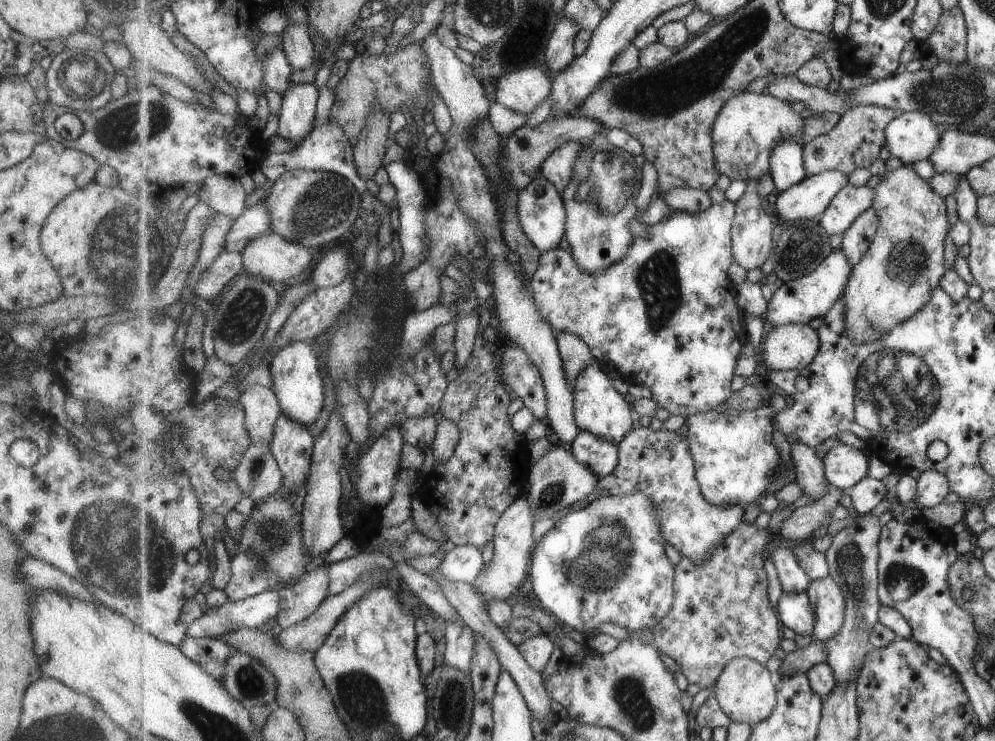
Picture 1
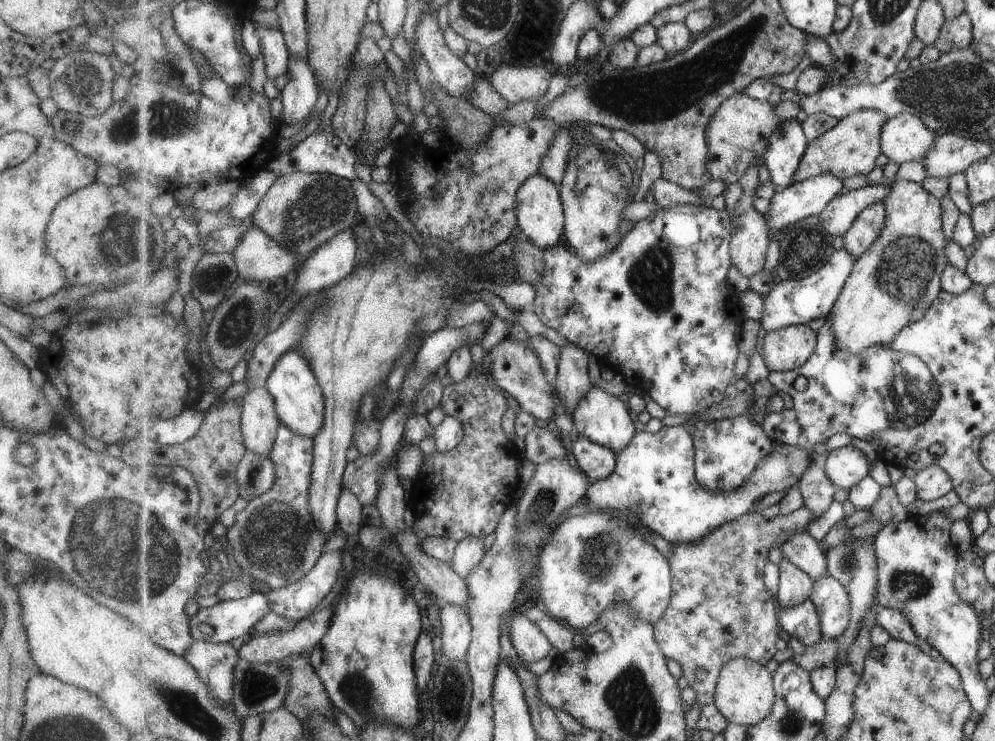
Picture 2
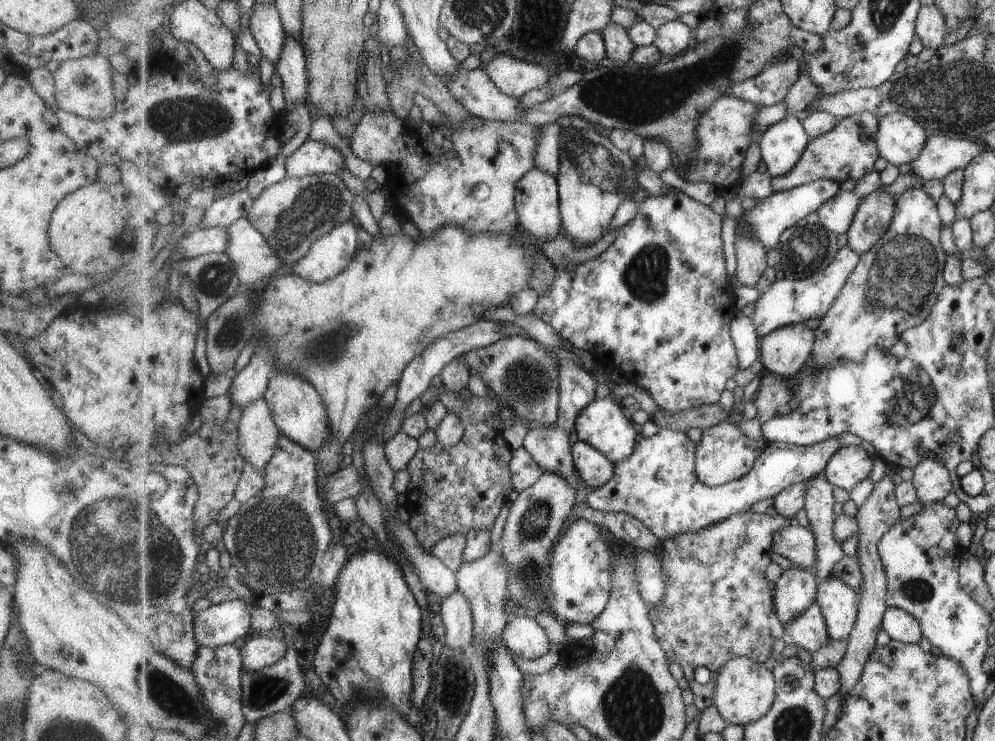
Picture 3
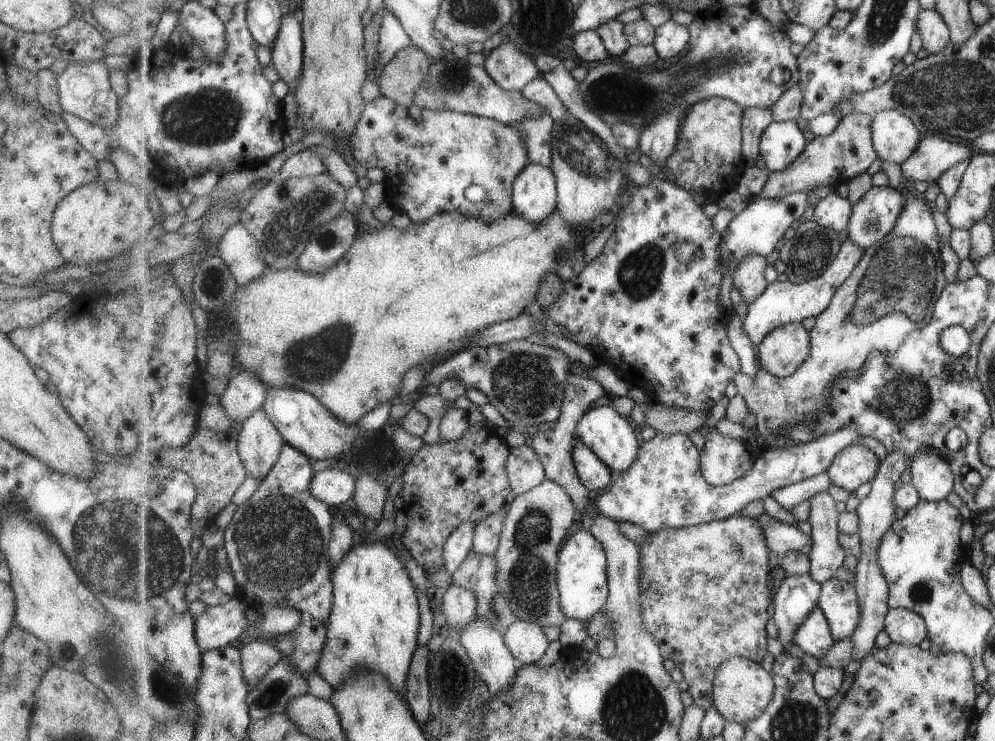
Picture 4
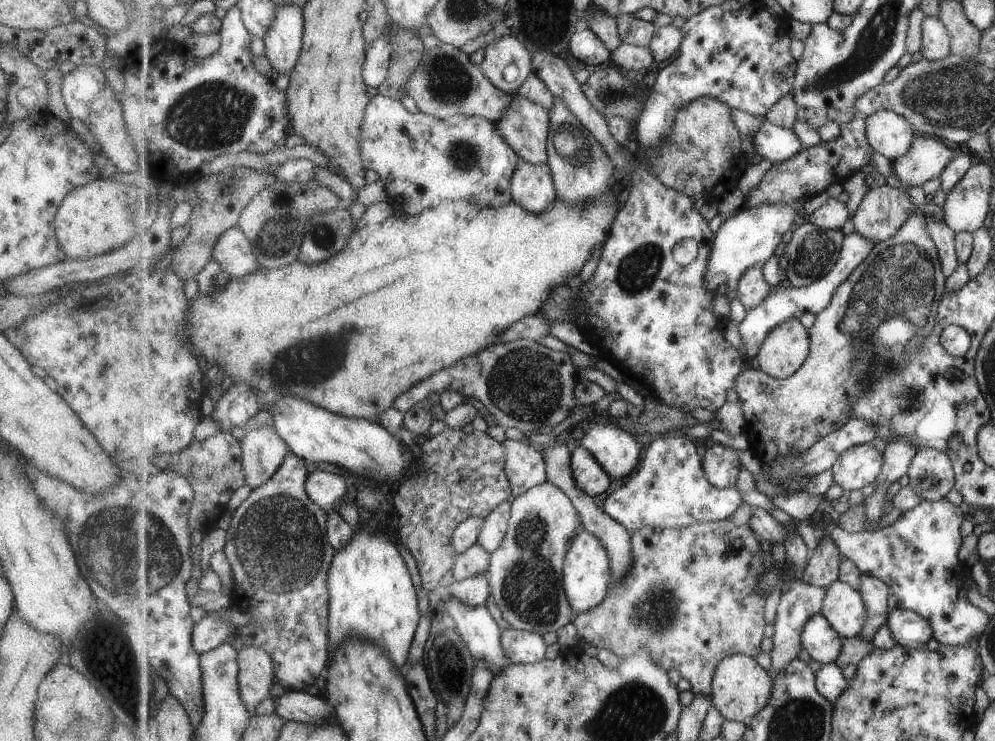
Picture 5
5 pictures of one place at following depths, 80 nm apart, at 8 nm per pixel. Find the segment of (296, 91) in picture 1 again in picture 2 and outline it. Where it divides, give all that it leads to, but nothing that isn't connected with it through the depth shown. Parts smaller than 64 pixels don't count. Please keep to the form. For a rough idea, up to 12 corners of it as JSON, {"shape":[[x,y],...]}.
{"shape":[[290,54],[281,123],[305,120],[319,86],[305,57]]}

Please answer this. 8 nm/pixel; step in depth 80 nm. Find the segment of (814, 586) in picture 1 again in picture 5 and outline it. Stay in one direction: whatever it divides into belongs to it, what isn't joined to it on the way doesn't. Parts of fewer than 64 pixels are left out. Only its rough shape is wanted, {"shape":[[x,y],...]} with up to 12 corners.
{"shape":[[853,586],[827,587],[822,614],[843,640],[867,622]]}

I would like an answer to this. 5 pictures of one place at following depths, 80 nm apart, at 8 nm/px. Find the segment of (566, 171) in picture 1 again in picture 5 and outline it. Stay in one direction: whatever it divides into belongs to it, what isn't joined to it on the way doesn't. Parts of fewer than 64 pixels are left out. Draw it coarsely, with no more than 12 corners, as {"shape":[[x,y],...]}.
{"shape":[[517,93],[497,124],[523,161],[549,160],[547,108]]}

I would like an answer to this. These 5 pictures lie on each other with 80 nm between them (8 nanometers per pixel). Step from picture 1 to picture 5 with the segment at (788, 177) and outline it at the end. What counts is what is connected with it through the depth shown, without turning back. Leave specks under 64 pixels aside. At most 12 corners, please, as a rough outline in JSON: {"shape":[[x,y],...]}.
{"shape":[[768,120],[753,142],[772,165],[804,149],[791,128]]}

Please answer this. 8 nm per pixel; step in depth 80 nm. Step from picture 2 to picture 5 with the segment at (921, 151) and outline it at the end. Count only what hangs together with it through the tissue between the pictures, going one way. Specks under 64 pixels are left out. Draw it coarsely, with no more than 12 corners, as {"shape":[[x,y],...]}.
{"shape":[[884,109],[867,117],[874,151],[893,162],[911,150],[916,129]]}

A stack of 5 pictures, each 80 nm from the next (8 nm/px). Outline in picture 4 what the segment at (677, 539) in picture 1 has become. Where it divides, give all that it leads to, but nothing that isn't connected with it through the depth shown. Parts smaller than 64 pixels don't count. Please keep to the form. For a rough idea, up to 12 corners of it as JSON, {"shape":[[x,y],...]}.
{"shape":[[855,424],[759,452],[715,487],[691,436],[641,443],[594,508],[655,534],[738,515],[828,472]]}

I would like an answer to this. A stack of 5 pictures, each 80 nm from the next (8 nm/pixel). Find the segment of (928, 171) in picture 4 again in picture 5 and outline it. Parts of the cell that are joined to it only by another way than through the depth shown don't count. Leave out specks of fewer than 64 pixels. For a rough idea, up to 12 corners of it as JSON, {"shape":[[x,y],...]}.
{"shape":[[919,136],[891,162],[906,187],[940,178],[953,152],[933,136]]}

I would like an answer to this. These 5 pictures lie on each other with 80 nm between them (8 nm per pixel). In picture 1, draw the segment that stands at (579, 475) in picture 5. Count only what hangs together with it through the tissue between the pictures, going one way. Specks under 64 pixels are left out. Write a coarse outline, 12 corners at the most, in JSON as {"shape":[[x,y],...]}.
{"shape":[[589,431],[571,443],[579,462],[601,477],[613,474],[620,448]]}

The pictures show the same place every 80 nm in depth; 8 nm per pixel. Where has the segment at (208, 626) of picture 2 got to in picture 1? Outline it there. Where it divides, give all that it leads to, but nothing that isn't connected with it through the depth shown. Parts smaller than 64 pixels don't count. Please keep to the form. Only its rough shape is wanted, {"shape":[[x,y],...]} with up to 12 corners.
{"shape":[[279,587],[207,609],[189,637],[219,639],[278,616]]}

